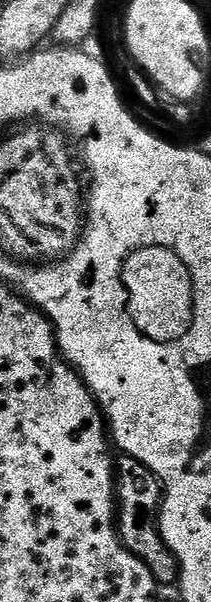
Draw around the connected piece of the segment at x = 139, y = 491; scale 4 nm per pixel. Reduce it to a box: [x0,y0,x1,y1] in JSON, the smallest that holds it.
[116,456,180,586]

